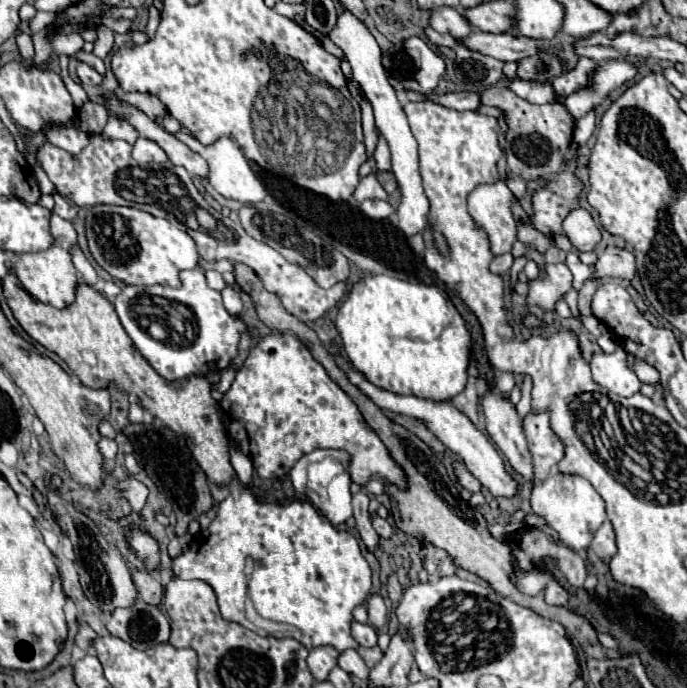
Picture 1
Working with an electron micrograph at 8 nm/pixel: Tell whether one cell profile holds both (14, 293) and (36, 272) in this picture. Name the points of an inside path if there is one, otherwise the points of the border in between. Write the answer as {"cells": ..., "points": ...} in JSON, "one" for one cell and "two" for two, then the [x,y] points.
{"cells":"two","points":[[8,270],[14,271],[17,274],[20,284],[27,293],[30,293],[35,299],[59,309],[70,305],[75,300],[75,289],[80,282]]}

